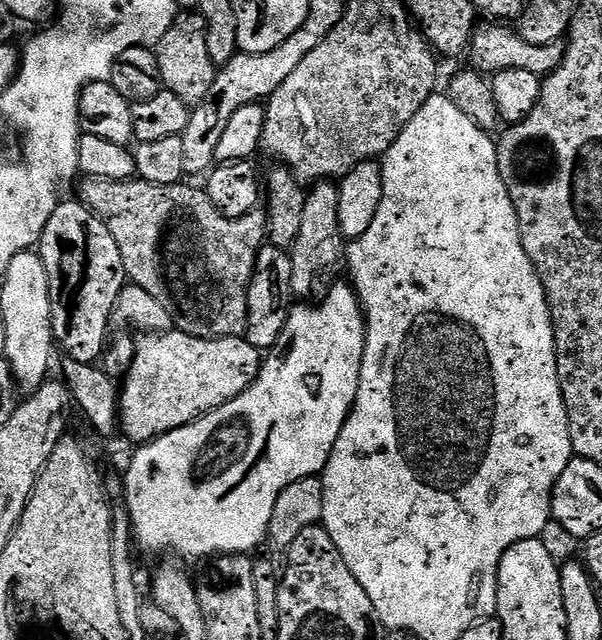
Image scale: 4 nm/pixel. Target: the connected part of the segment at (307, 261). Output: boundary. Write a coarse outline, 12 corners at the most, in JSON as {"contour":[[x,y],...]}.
{"contour":[[338,188],[306,194],[289,248],[291,293],[320,301],[336,284],[345,241]]}

